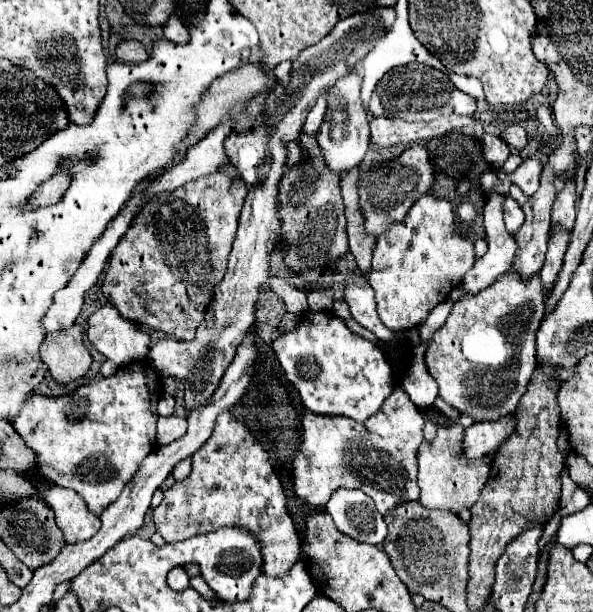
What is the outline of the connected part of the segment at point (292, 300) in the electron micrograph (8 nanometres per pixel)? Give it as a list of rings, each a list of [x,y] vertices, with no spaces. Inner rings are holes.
[[[272,276],[272,278],[268,280],[268,286],[270,286],[270,290],[272,290],[278,298],[284,300],[288,312],[292,312],[292,314],[302,314],[302,312],[308,310],[308,302],[306,302],[306,292],[304,292],[304,290],[300,290],[300,288],[296,288],[296,286],[290,286],[288,282],[284,282],[284,280],[278,278],[278,276]]]

